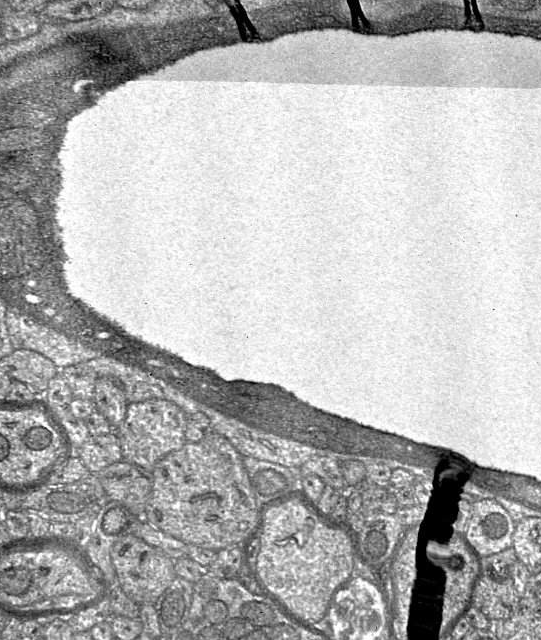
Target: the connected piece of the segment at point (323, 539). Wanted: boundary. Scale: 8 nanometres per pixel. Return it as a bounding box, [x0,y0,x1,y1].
[255,500,357,623]

